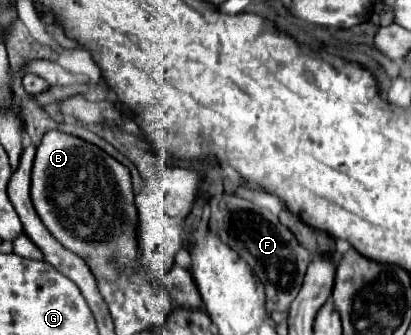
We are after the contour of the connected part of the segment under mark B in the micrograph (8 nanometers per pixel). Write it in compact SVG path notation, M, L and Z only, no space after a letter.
M47 132L41 140L33 174L31 200L45 228L71 252L87 258L99 278L133 274L137 266L137 208L133 204L129 170L85 140Z

